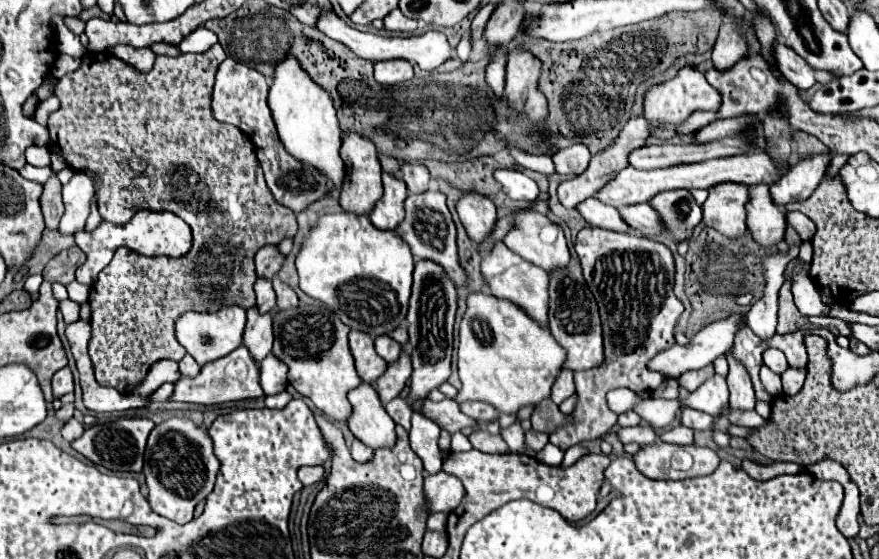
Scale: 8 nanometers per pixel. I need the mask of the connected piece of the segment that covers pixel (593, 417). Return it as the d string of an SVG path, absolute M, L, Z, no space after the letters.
M584 227L576 239L576 253L588 289L600 309L606 359L598 369L574 373L578 393L578 403L572 411L574 425L566 425L550 435L550 443L562 451L582 441L598 439L610 431L616 419L606 403L606 393L610 389L628 387L632 391L654 391L662 385L666 377L648 369L648 361L676 343L674 327L684 311L682 301L672 291L676 273L674 253L664 243L628 233Z

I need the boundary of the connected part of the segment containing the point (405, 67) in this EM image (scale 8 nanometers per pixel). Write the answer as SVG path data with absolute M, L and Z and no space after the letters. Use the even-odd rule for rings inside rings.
M390 59L374 63L374 79L382 85L398 85L414 77L412 63L406 59Z

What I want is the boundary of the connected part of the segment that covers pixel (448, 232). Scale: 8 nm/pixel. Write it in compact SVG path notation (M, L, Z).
M426 191L418 195L408 195L406 199L406 217L396 229L400 237L410 245L412 255L416 259L420 257L432 257L432 261L440 261L444 269L448 269L448 277L456 281L456 285L464 287L468 283L468 273L460 265L458 259L458 245L456 245L456 225L452 221L452 215L446 205L446 195L440 191Z

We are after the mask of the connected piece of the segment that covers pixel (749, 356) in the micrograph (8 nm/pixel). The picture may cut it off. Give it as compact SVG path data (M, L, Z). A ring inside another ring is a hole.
M744 327L736 335L736 341L734 341L734 347L732 347L732 355L734 355L736 361L740 361L746 367L746 371L748 371L748 375L752 379L754 391L756 391L756 399L770 405L772 396L764 391L764 387L760 385L760 379L758 379L758 369L762 365L762 351L764 349L766 349L764 341L760 341L748 327Z

